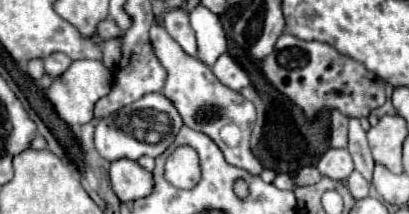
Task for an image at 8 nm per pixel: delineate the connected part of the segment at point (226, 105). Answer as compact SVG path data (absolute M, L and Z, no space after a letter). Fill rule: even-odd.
M152 25L150 29L150 41L154 47L156 57L160 59L160 63L164 65L168 77L166 77L166 85L162 89L162 93L174 101L178 113L184 119L184 125L188 125L190 129L202 131L204 135L208 135L224 153L224 159L234 165L234 167L242 167L250 173L260 173L263 171L263 165L252 155L250 151L250 131L252 131L252 123L256 121L256 109L250 101L246 101L242 95L230 91L228 87L224 87L216 75L212 73L212 69L208 65L204 65L202 61L198 61L196 57L190 57L182 51L182 47L166 33L166 29L162 25ZM224 125L234 125L234 133L238 135L234 139L234 143L224 141L222 137L222 129Z

